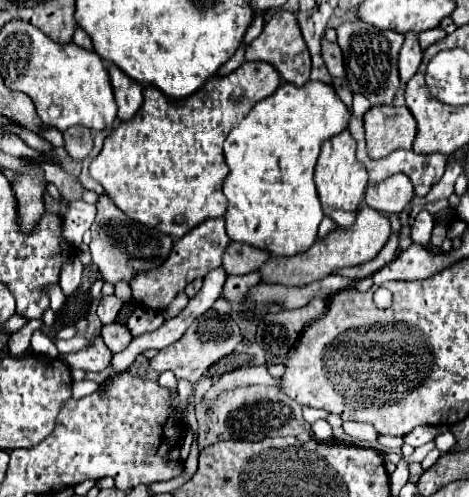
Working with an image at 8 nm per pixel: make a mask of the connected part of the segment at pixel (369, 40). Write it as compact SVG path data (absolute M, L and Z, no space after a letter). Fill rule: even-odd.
M347 21L337 27L337 43L343 49L347 81L355 93L365 95L373 105L391 103L399 87L397 55L405 41L405 35L391 29L379 29L365 21Z

